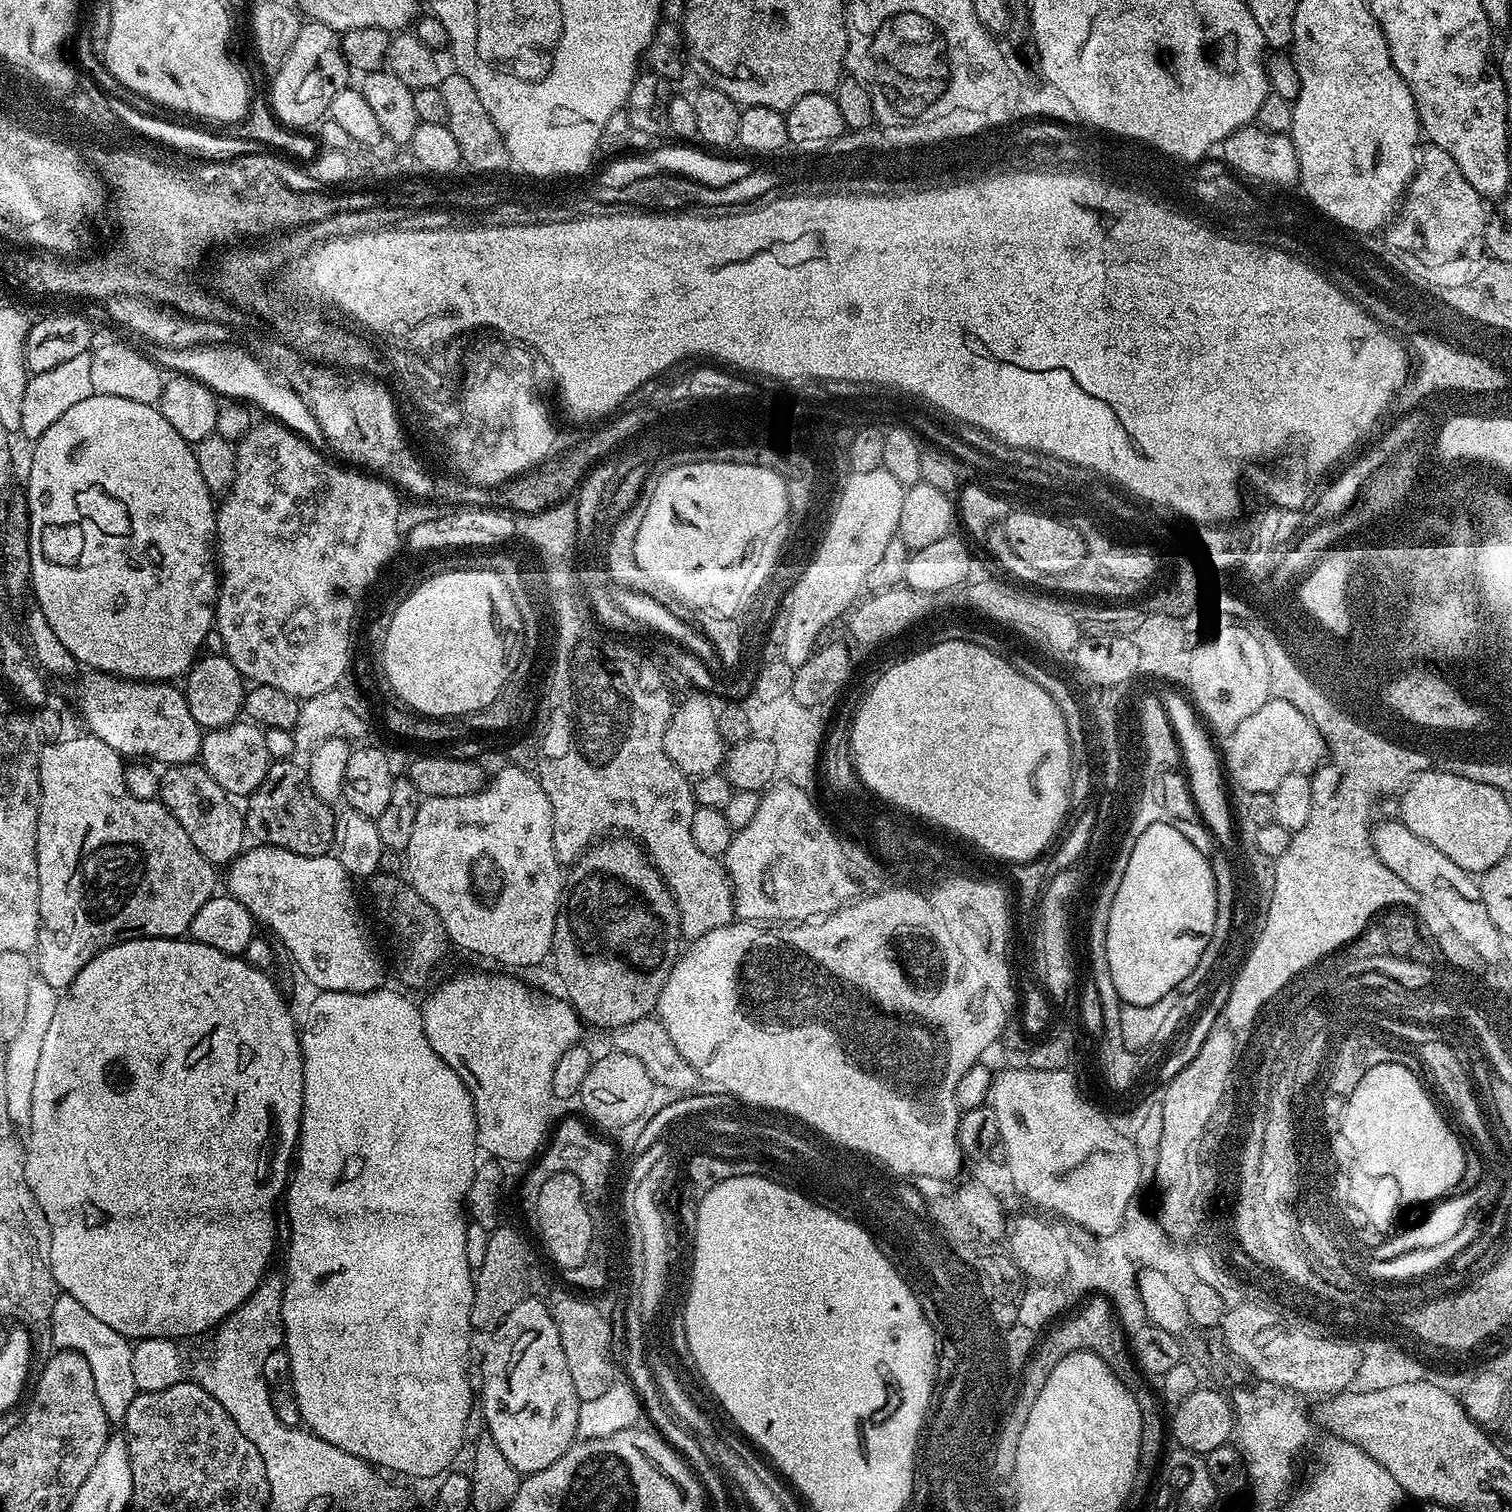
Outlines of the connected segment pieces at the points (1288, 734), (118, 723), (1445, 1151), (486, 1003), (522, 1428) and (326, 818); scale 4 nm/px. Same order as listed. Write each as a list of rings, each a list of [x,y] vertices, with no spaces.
[[[1269,698],[1264,706],[1257,713],[1251,714],[1250,718],[1245,718],[1239,723],[1238,728],[1226,737],[1225,748],[1222,748],[1222,764],[1227,775],[1241,788],[1245,794],[1258,792],[1271,793],[1278,790],[1278,785],[1285,778],[1290,778],[1290,774],[1302,774],[1307,776],[1315,773],[1320,767],[1322,755],[1320,737],[1316,735],[1315,728],[1312,728],[1312,720],[1307,711],[1296,704],[1291,704],[1288,700],[1276,700]]]
[[[100,672],[86,675],[80,684],[78,706],[91,735],[101,738],[125,758],[149,758],[164,763],[164,766],[193,763],[199,757],[204,732],[195,722],[189,703],[177,685],[165,681],[124,680]]]
[[[1401,1064],[1366,1070],[1354,1086],[1353,1111],[1344,1115],[1346,1140],[1356,1143],[1356,1153],[1366,1170],[1390,1173],[1416,1206],[1428,1206],[1461,1187],[1464,1150],[1445,1113],[1436,1109],[1416,1075]]]
[[[460,972],[434,988],[427,993],[429,996],[424,1004],[422,1000],[424,1033],[432,1049],[443,1058],[446,1066],[455,1070],[458,1078],[462,1078],[472,1095],[479,1151],[488,1152],[484,1154],[500,1162],[509,1160],[512,1164],[520,1164],[523,1160],[531,1161],[545,1147],[550,1136],[554,1066],[558,1066],[558,1058],[581,1039],[582,1021],[575,1008],[559,995],[539,996],[522,981],[512,976],[495,976],[492,972]]]
[[[522,1299],[518,1302],[518,1306],[514,1306],[514,1310],[510,1310],[510,1314],[506,1314],[507,1324],[504,1324],[499,1336],[496,1336],[496,1341],[492,1344],[491,1351],[488,1352],[487,1364],[485,1364],[485,1404],[488,1407],[488,1413],[482,1417],[482,1420],[484,1424],[488,1424],[487,1435],[492,1436],[494,1442],[498,1442],[498,1450],[502,1450],[502,1454],[510,1461],[510,1466],[514,1466],[521,1474],[546,1470],[546,1466],[562,1458],[564,1451],[577,1439],[576,1427],[581,1402],[578,1394],[574,1394],[574,1381],[570,1378],[570,1366],[566,1366],[566,1354],[562,1354],[562,1338],[558,1336],[558,1326],[553,1323],[549,1305],[543,1299],[542,1301],[532,1299]]]
[[[277,759],[269,764],[268,773],[258,786],[258,790],[247,797],[246,828],[249,833],[257,836],[260,844],[270,844],[273,848],[290,850],[303,856],[326,856],[333,851],[335,842],[335,824],[337,813],[333,805],[322,802],[318,794],[308,785],[308,770],[303,763],[295,764],[295,759]]]

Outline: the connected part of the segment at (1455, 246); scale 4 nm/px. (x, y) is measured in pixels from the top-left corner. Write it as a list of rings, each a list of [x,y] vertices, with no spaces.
[[[1435,146],[1425,147],[1419,153],[1416,175],[1405,192],[1403,215],[1392,230],[1391,244],[1399,248],[1412,248],[1420,256],[1420,272],[1436,272],[1436,268],[1456,268],[1456,264],[1472,264],[1476,256],[1486,256],[1484,225],[1486,201],[1462,178],[1458,162]]]

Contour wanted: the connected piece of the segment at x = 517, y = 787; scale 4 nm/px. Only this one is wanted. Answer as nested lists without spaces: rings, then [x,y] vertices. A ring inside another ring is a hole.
[[[504,772],[502,776],[493,775],[480,791],[469,796],[458,798],[421,799],[418,819],[414,821],[414,834],[410,837],[410,846],[406,849],[406,873],[414,891],[442,918],[442,926],[446,930],[449,941],[476,956],[485,956],[488,960],[497,960],[500,964],[509,964],[512,968],[524,968],[527,964],[536,964],[539,960],[547,961],[552,950],[556,913],[560,910],[562,896],[562,865],[554,854],[554,838],[552,837],[552,813],[548,811],[548,802],[540,790],[520,772]]]

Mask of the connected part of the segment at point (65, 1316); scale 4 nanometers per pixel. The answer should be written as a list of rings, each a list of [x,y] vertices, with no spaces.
[[[63,1294],[57,1295],[52,1307],[53,1320],[50,1335],[57,1349],[80,1352],[86,1362],[90,1362],[90,1372],[94,1374],[94,1386],[98,1390],[98,1398],[102,1402],[102,1410],[106,1410],[109,1421],[123,1421],[126,1410],[130,1410],[130,1402],[136,1397],[134,1370],[130,1363],[132,1344],[129,1337],[118,1334],[118,1330],[110,1330],[106,1322],[94,1318],[82,1302],[74,1302],[74,1298]]]

